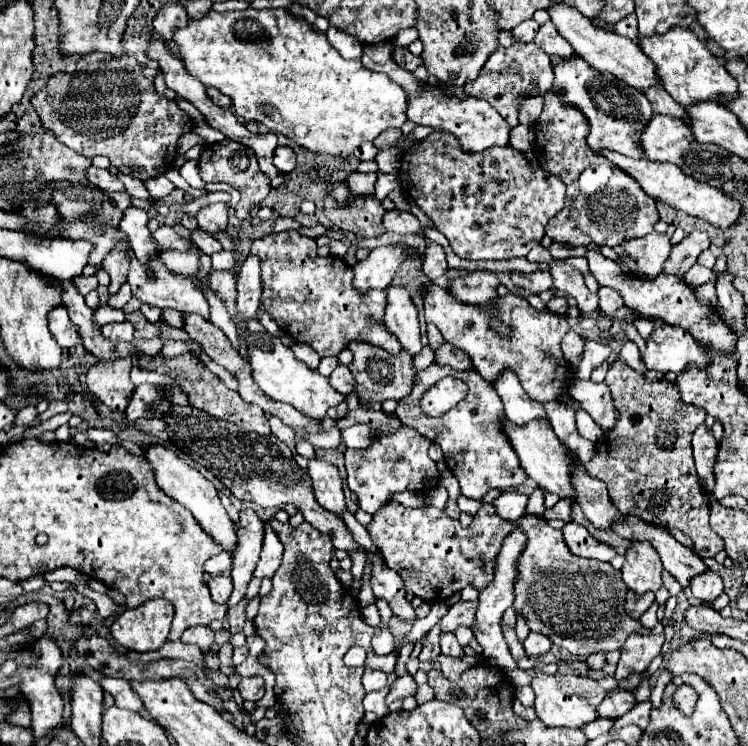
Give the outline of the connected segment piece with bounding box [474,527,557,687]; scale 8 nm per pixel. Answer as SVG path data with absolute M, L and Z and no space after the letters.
M514 527L514 531L504 539L502 543L502 549L500 549L500 555L498 555L498 561L496 561L496 567L494 567L494 579L492 583L480 593L478 597L478 611L476 611L476 639L478 643L482 645L483 655L488 663L494 665L494 667L500 667L508 673L508 677L512 679L513 684L516 687L522 687L529 685L531 681L531 675L534 675L536 671L540 671L549 675L555 674L557 672L556 664L544 664L540 663L539 665L526 670L521 671L515 665L513 667L513 658L510 653L504 637L502 637L502 629L500 629L500 617L502 613L512 607L514 603L514 579L516 579L516 565L518 565L518 555L524 551L526 547L526 533L524 531L518 531L518 527Z

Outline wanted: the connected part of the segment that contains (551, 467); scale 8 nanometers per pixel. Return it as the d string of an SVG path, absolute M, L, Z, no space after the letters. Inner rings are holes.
M534 419L526 423L524 427L516 427L510 421L502 421L502 433L508 437L512 449L516 451L522 469L528 473L530 479L534 479L542 489L556 493L558 497L574 497L574 489L570 485L570 465L572 461L566 457L566 449L552 431L552 425L548 419Z

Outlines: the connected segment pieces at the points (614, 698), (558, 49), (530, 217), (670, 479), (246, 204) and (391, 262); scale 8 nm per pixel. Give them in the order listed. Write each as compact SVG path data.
M614 691L608 699L602 701L602 705L598 707L598 715L616 719L616 717L622 717L624 713L632 711L634 705L636 705L636 699L634 699L632 693L628 693L628 691Z
M550 21L540 27L540 31L534 37L534 43L552 59L552 63L558 63L574 53L570 43L566 43L566 39L558 35L558 31Z
M436 131L416 147L402 155L400 181L406 187L408 197L420 207L444 233L452 245L452 251L462 259L514 259L526 257L530 249L540 245L544 227L562 207L566 199L566 185L562 179L550 175L540 163L530 165L522 151L514 147L492 147L480 155L466 155L458 149L458 141L448 131Z
M616 361L610 365L606 383L612 391L614 405L620 411L620 419L612 431L604 433L596 441L598 453L590 463L586 463L588 473L606 483L612 503L618 511L622 511L622 515L636 515L644 521L654 521L656 525L666 529L680 529L692 539L696 555L714 557L718 551L724 549L724 543L722 539L718 539L718 533L708 523L710 499L698 479L692 457L692 433L700 423L704 423L706 411L702 407L682 403L676 383L648 381L642 373L636 373L624 361Z
M224 139L222 143L204 149L200 155L198 167L200 167L202 181L206 181L206 183L228 183L240 191L242 199L236 205L236 217L238 219L248 219L250 209L254 205L262 203L272 189L270 179L266 179L266 175L262 175L262 169L258 167L258 159L254 159L254 151L250 147L238 143L238 141L232 141L232 139Z
M402 243L372 249L370 255L354 267L354 287L362 293L370 289L386 289L392 283L396 269L412 257L420 255L414 247Z

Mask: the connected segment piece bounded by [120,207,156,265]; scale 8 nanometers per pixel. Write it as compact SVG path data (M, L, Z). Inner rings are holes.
M128 207L124 211L120 229L128 235L130 245L142 265L146 265L150 257L156 257L156 245L150 237L150 229L148 229L148 213L144 209Z

